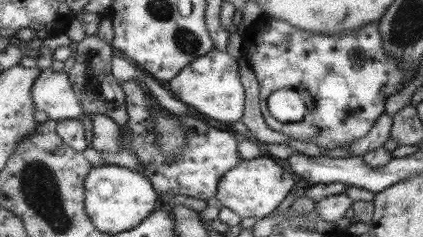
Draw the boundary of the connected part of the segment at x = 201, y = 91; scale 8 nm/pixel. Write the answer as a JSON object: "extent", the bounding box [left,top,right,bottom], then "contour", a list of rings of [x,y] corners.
{"extent":[167,49,243,128],"contour":[[[212,49],[193,60],[167,81],[167,87],[175,99],[189,105],[191,110],[200,113],[204,119],[209,119],[220,126],[228,128],[231,123],[237,123],[243,115],[243,89],[239,83],[237,65],[235,59],[231,59],[225,51]]]}

